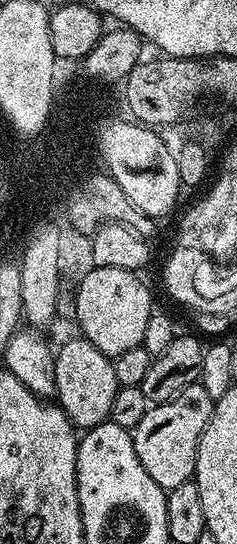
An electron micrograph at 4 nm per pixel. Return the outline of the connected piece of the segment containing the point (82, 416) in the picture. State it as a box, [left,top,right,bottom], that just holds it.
[55,339,118,430]

